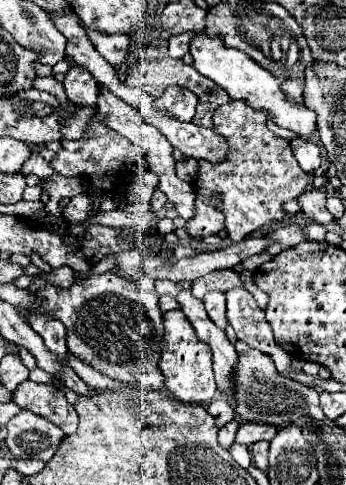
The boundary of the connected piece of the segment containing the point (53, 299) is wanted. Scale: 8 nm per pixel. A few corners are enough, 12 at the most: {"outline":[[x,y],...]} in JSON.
{"outline":[[114,272],[40,288],[68,350],[164,388],[158,294]]}

